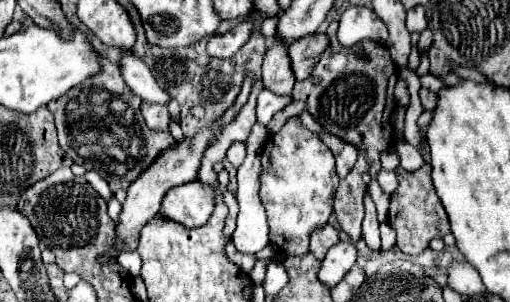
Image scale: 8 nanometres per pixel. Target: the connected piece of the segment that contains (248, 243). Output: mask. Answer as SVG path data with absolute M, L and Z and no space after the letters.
M259 121L251 127L251 133L245 141L247 145L247 157L243 161L243 165L237 169L237 181L239 181L239 189L237 189L237 203L239 203L239 215L237 215L237 229L231 237L231 241L235 243L237 251L241 253L259 253L267 243L269 243L269 229L267 229L267 215L265 209L259 201L259 175L261 175L261 149L265 145L269 137L267 127L263 127Z

